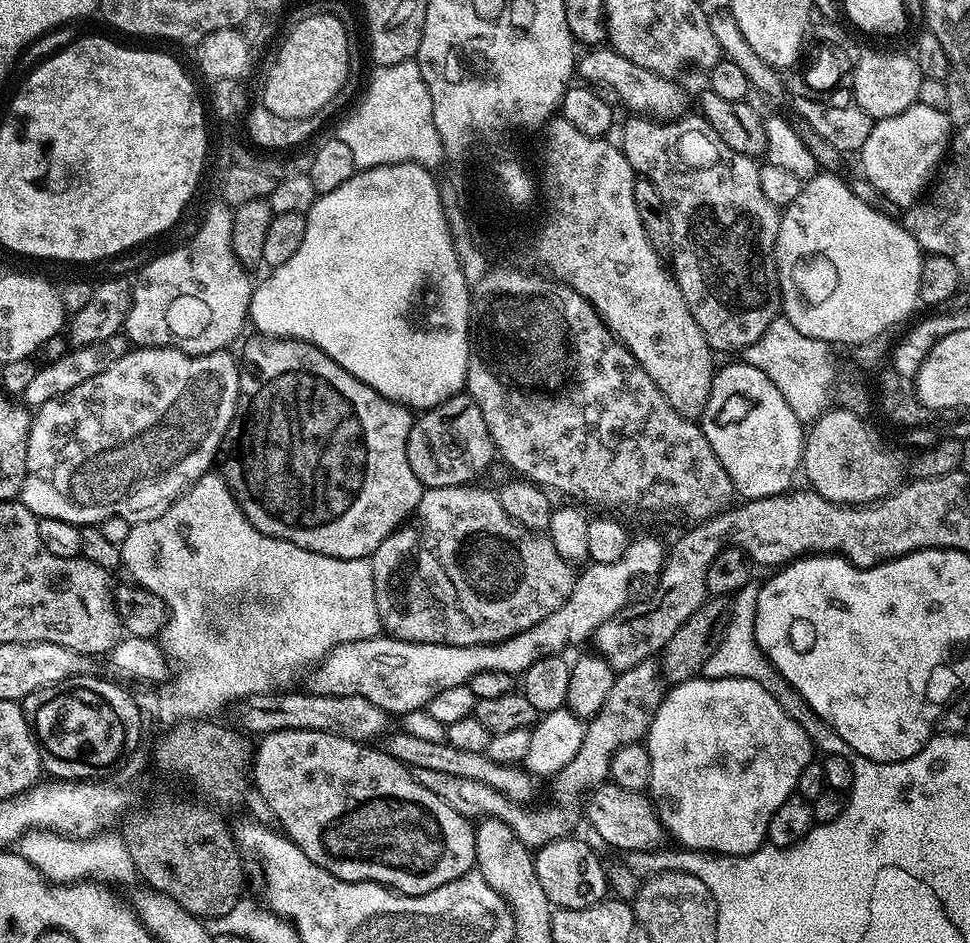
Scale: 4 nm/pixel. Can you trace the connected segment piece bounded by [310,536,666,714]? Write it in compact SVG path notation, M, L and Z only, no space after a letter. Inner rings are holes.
M644 536L641 540L633 539L626 546L626 554L618 558L618 562L602 562L601 564L589 563L588 568L579 569L574 586L570 590L570 598L550 614L530 628L530 630L519 632L516 636L511 636L508 640L501 640L498 644L475 644L474 646L446 646L445 644L415 644L405 640L394 640L387 634L381 634L366 641L352 641L338 645L327 657L325 657L315 667L311 675L311 691L327 696L361 696L366 698L366 702L374 702L389 714L405 714L407 712L423 709L431 699L428 697L428 664L434 660L446 658L446 652L456 652L456 666L474 666L474 673L470 672L470 678L474 674L482 674L482 670L502 670L513 674L522 674L538 658L546 658L563 653L563 648L568 648L571 644L580 644L583 640L591 641L596 635L598 626L610 618L614 618L619 612L629 607L633 599L632 587L636 580L643 576L659 577L666 559L665 545L660 545L652 536Z

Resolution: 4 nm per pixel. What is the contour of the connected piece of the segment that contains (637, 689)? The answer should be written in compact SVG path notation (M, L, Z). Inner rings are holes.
M655 659L638 662L638 666L617 675L614 686L610 686L610 695L607 696L606 702L602 702L602 710L598 710L598 714L587 721L584 741L578 754L574 754L572 761L562 766L562 770L556 773L551 781L560 808L548 808L545 812L528 812L532 810L513 804L490 786L474 782L470 778L454 778L454 774L441 774L439 770L416 767L411 769L412 777L466 817L491 818L506 822L526 847L535 850L571 833L568 831L576 820L576 803L579 800L581 803L582 793L597 788L609 779L608 767L614 752L627 744L639 744L647 737L648 727L654 722L658 706L663 702L665 695L666 681Z

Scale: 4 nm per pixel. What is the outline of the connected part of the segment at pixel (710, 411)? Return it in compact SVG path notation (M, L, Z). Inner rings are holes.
M747 366L724 368L721 372L719 369L718 374L713 375L710 398L706 402L704 411L698 417L698 423L704 432L706 442L710 442L714 454L720 457L726 474L732 480L733 489L739 495L741 492L744 500L783 496L786 490L793 487L791 480L798 476L802 464L799 459L792 461L790 469L786 472L787 478L784 479L784 456L799 457L801 455L802 421L793 416L789 408L785 408L782 394L778 394L775 386L768 383L762 370Z

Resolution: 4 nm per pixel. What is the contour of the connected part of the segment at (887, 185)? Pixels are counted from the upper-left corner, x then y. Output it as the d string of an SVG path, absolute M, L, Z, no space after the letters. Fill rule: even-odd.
M919 102L902 110L902 114L875 121L862 149L863 175L884 200L893 200L900 210L907 210L925 195L934 173L949 151L953 132L946 112L932 110Z

